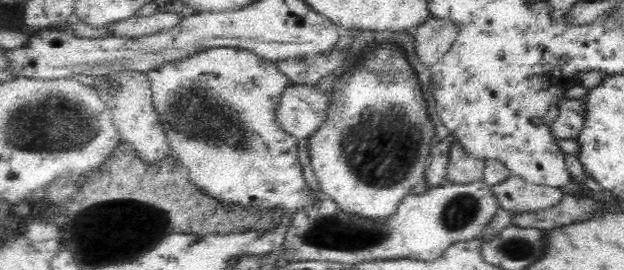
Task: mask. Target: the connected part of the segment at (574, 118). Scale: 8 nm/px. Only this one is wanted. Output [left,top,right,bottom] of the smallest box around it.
[550,98,584,139]

